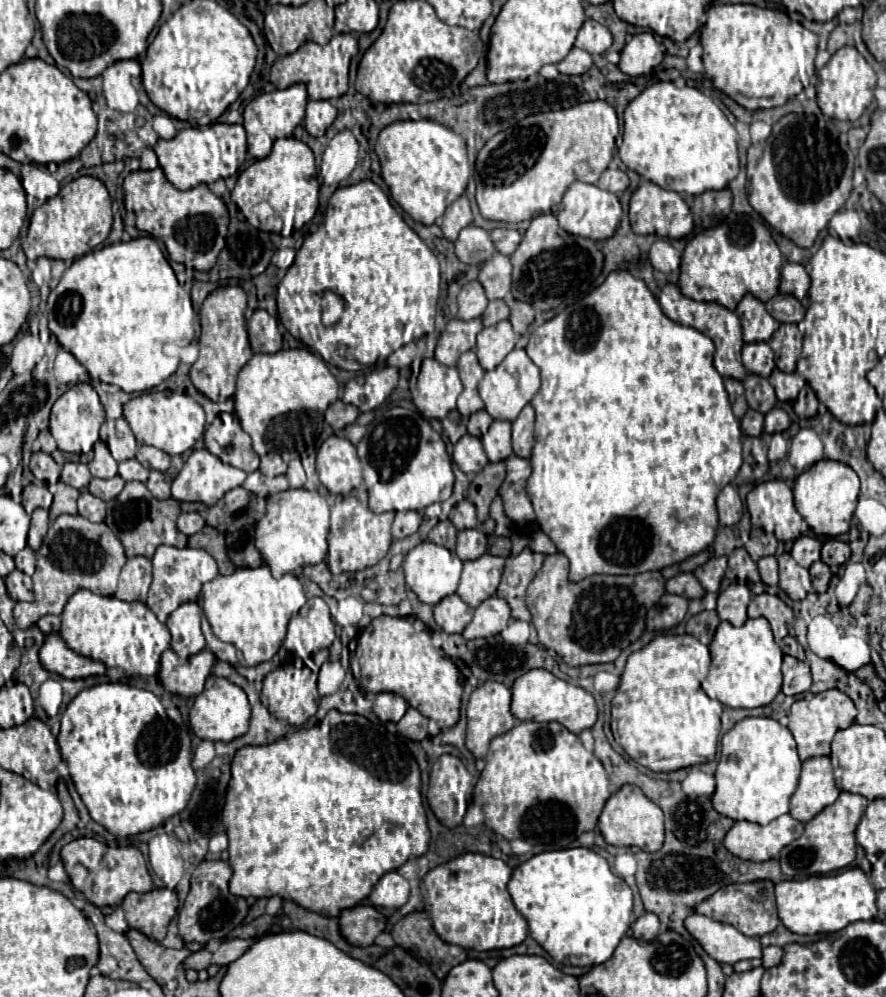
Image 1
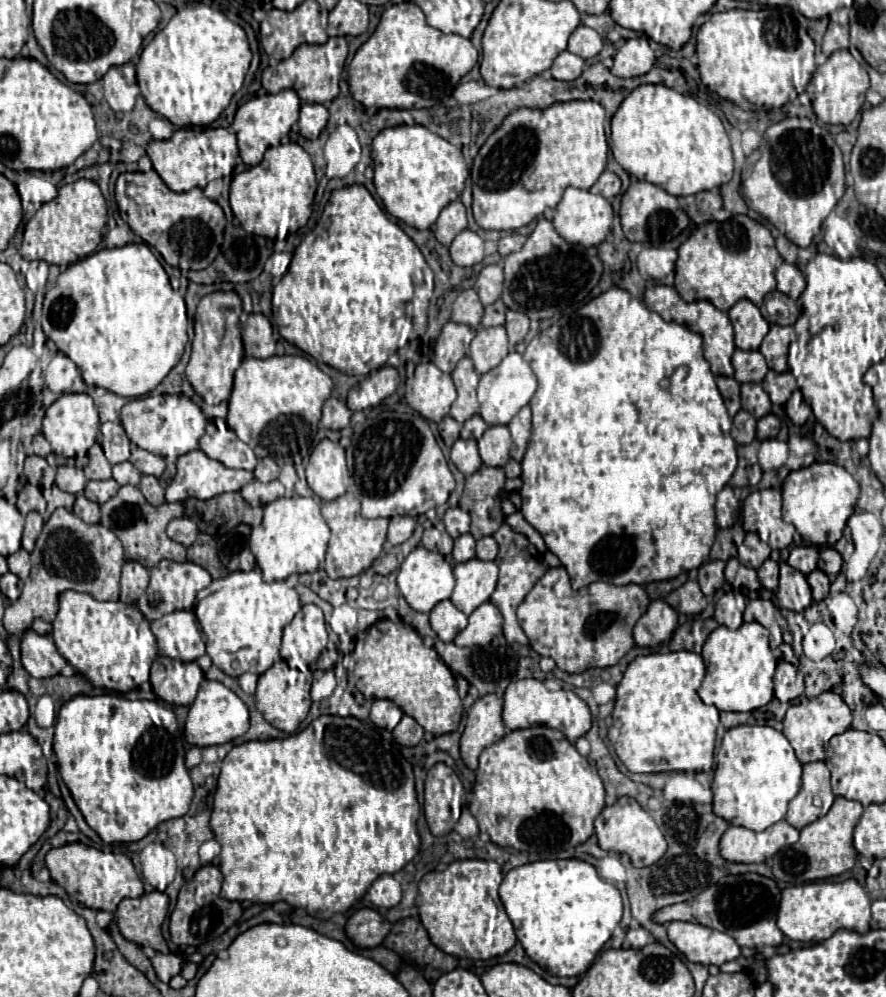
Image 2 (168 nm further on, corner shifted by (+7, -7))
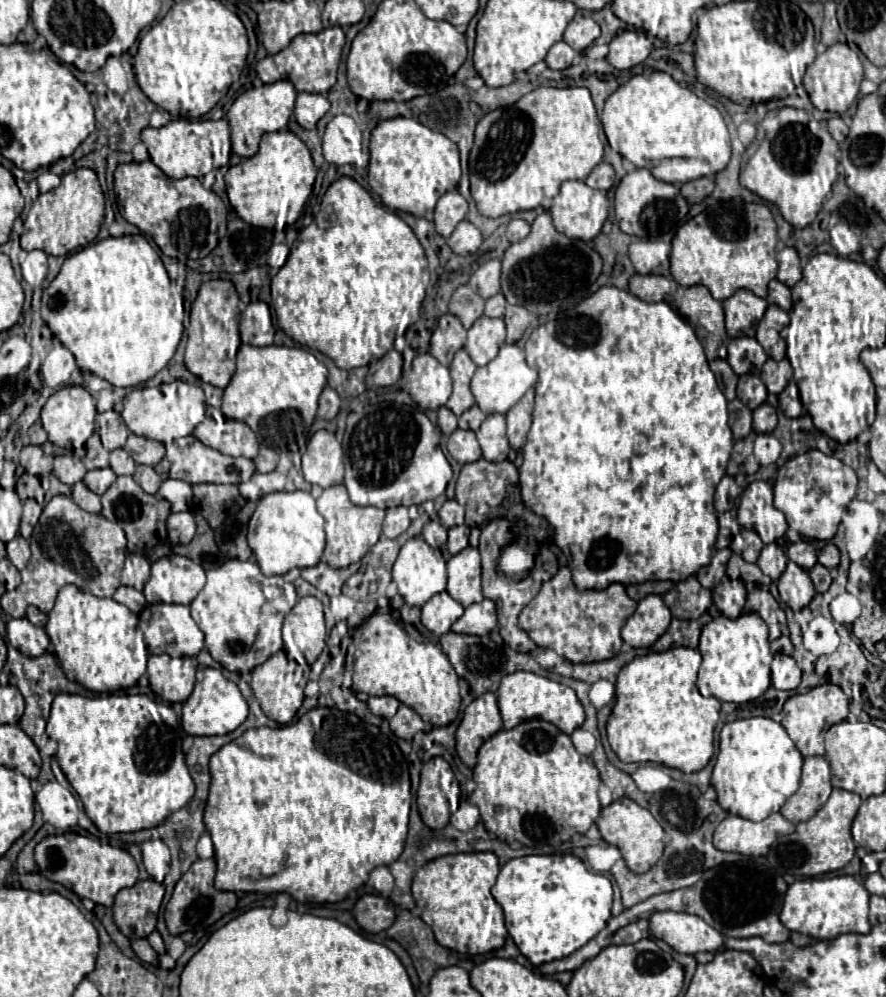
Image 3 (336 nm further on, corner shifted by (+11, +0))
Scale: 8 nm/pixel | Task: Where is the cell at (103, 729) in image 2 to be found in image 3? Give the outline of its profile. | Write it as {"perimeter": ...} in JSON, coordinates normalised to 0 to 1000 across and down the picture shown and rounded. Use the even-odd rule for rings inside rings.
{"perimeter":[[[67,695],[58,707],[58,717],[53,723],[53,737],[58,741],[64,743],[64,763],[67,769],[71,771],[76,783],[80,785],[80,789],[87,793],[87,797],[94,803],[96,815],[98,819],[109,827],[112,834],[116,836],[150,836],[150,834],[159,834],[159,831],[168,831],[179,827],[191,815],[204,811],[207,807],[213,805],[213,801],[220,795],[220,787],[218,781],[211,773],[209,767],[209,757],[204,753],[204,729],[202,729],[201,719],[192,706],[179,704],[164,696],[142,696],[142,695],[116,695],[109,699],[94,699],[94,697],[80,697],[80,695]]]}

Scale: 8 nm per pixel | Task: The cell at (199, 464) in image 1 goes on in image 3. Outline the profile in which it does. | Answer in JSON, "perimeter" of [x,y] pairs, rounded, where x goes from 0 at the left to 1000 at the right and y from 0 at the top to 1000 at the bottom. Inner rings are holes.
{"perimeter":[[[204,438],[204,442],[195,442],[188,446],[188,460],[193,464],[191,478],[209,482],[213,486],[222,484],[274,484],[288,474],[288,466],[277,458],[256,458],[234,446],[229,446],[222,438]]]}

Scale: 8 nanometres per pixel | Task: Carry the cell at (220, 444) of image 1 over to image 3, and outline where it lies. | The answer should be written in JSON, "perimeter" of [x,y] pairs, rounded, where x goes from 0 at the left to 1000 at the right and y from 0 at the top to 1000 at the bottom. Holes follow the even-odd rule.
{"perimeter":[[[234,408],[234,418],[227,426],[222,426],[218,436],[225,442],[231,442],[231,446],[238,450],[245,450],[261,458],[286,460],[292,450],[286,432],[277,424],[256,420],[249,410],[240,408]]]}

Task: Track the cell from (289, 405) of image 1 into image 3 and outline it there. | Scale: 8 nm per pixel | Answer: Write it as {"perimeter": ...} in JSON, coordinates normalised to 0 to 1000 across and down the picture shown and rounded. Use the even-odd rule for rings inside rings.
{"perimeter":[[[309,345],[304,348],[272,346],[267,352],[267,372],[254,388],[249,412],[254,418],[281,426],[295,448],[308,448],[317,454],[340,454],[367,384],[369,368],[347,350]]]}

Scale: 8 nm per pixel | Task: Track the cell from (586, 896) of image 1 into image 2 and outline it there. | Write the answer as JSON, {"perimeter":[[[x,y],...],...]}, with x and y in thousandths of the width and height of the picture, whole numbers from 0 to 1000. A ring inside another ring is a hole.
{"perimeter":[[[649,861],[608,863],[574,873],[565,885],[563,901],[572,913],[572,919],[579,925],[584,943],[593,951],[595,959],[626,979],[653,979],[656,975],[660,975],[672,965],[681,947],[690,941],[692,933],[699,929],[703,917],[699,893],[690,885],[681,883],[667,867]]]}

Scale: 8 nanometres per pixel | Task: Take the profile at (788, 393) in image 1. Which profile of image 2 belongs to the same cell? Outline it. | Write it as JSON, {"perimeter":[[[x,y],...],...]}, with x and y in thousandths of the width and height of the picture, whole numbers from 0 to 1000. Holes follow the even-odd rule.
{"perimeter":[[[868,371],[861,381],[861,389],[870,397],[872,405],[886,405],[891,401],[891,397],[895,395],[895,391],[900,389],[900,385],[897,385],[897,379],[893,373],[879,375],[879,373]]]}

